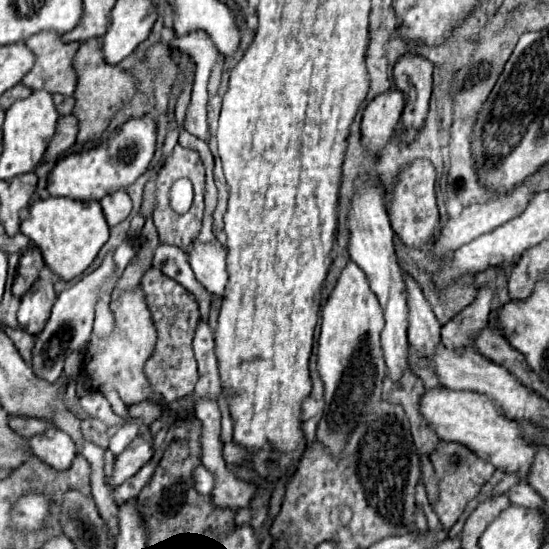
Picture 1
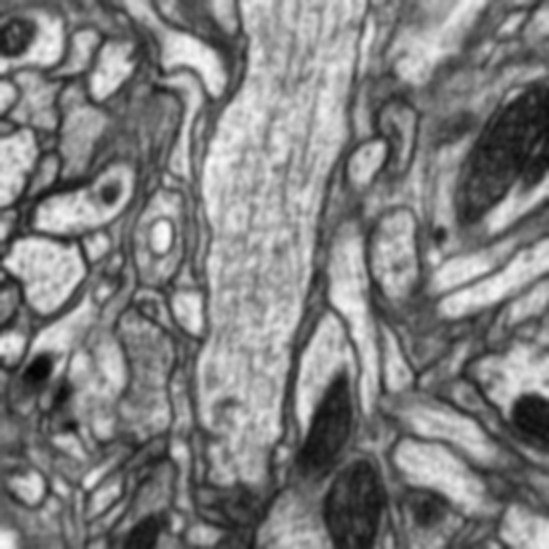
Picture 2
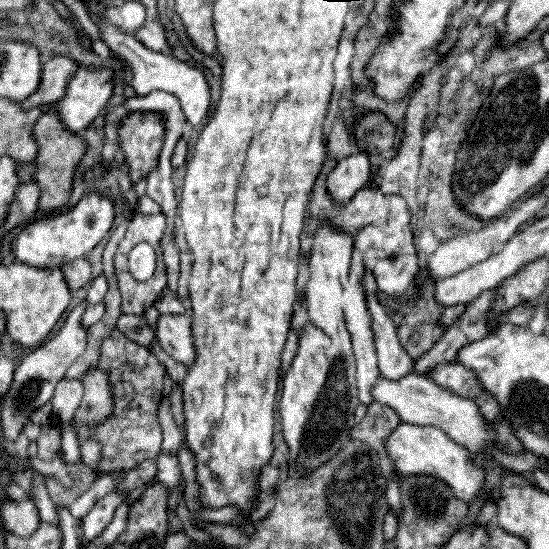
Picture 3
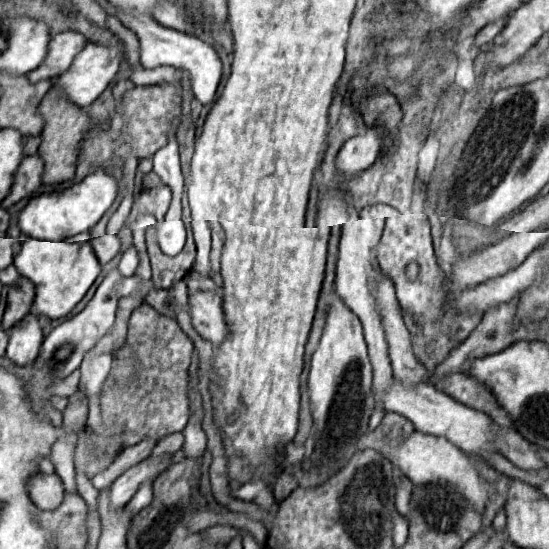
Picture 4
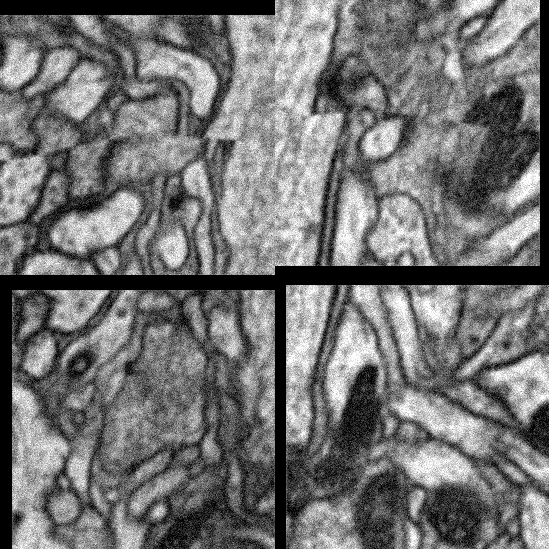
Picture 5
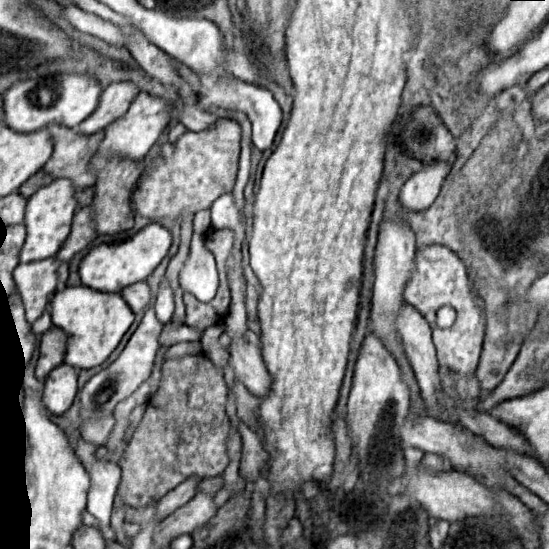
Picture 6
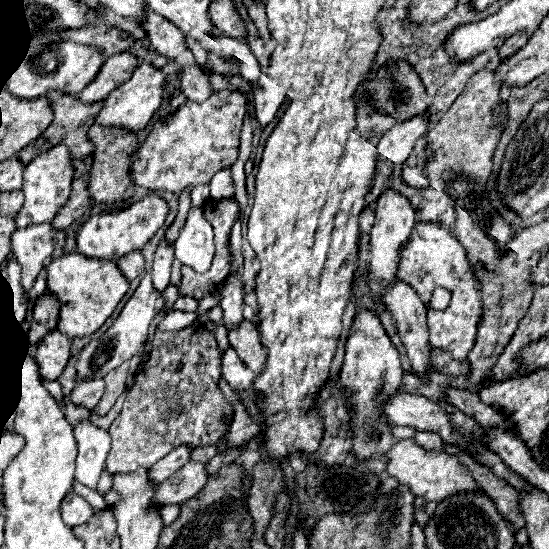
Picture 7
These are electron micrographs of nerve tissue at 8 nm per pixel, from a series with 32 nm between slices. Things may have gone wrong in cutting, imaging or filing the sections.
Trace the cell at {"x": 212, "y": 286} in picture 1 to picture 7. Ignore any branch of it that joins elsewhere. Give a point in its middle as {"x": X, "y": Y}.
{"x": 246, "y": 339}

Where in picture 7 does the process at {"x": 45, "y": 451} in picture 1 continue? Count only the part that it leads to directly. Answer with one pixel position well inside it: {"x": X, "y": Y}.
{"x": 76, "y": 511}

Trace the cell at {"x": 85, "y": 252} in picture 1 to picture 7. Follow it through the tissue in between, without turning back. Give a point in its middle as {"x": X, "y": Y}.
{"x": 90, "y": 290}

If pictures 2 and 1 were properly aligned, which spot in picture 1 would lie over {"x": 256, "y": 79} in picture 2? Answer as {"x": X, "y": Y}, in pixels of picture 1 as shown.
{"x": 269, "y": 35}

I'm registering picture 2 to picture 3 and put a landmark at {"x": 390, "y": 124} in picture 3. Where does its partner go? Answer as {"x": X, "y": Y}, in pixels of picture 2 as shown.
{"x": 412, "y": 106}

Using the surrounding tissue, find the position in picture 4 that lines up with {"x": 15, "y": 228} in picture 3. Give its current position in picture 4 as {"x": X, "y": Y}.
{"x": 21, "y": 199}

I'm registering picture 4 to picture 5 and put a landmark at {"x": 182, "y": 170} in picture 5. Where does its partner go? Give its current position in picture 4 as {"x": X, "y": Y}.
{"x": 153, "y": 156}

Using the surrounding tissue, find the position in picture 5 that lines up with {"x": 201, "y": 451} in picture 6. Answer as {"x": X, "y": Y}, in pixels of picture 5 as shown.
{"x": 180, "y": 418}

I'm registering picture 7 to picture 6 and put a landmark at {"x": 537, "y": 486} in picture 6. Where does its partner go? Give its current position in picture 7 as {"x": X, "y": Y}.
{"x": 525, "y": 470}

